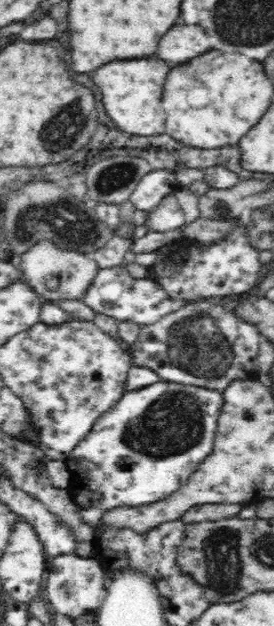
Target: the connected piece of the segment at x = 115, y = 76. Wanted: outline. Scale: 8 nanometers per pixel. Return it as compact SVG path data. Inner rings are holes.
M136 59L136 61L116 61L100 67L94 73L94 83L100 91L102 105L112 119L112 123L126 133L140 137L162 135L166 127L166 113L162 107L164 79L170 67L158 59Z

